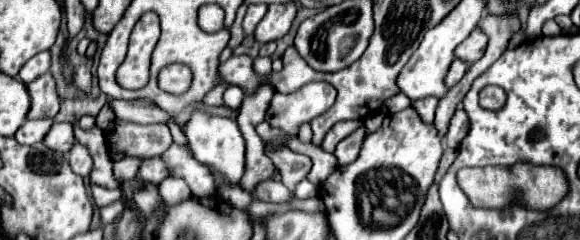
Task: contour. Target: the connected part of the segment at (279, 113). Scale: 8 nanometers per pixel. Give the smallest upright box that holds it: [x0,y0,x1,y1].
[266,82,336,134]

